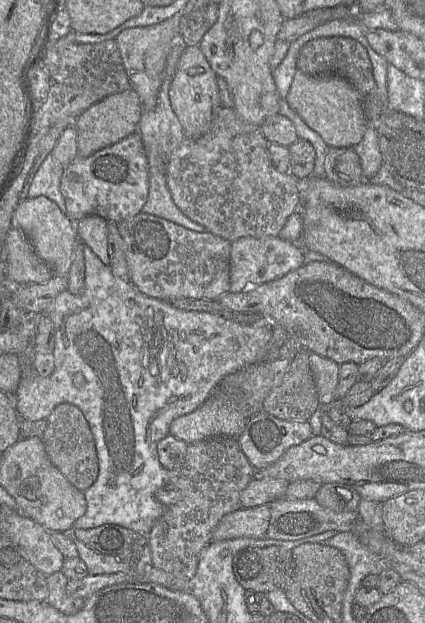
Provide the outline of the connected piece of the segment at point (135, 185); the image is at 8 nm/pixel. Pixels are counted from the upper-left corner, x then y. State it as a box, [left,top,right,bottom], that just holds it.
[61,132,148,223]

